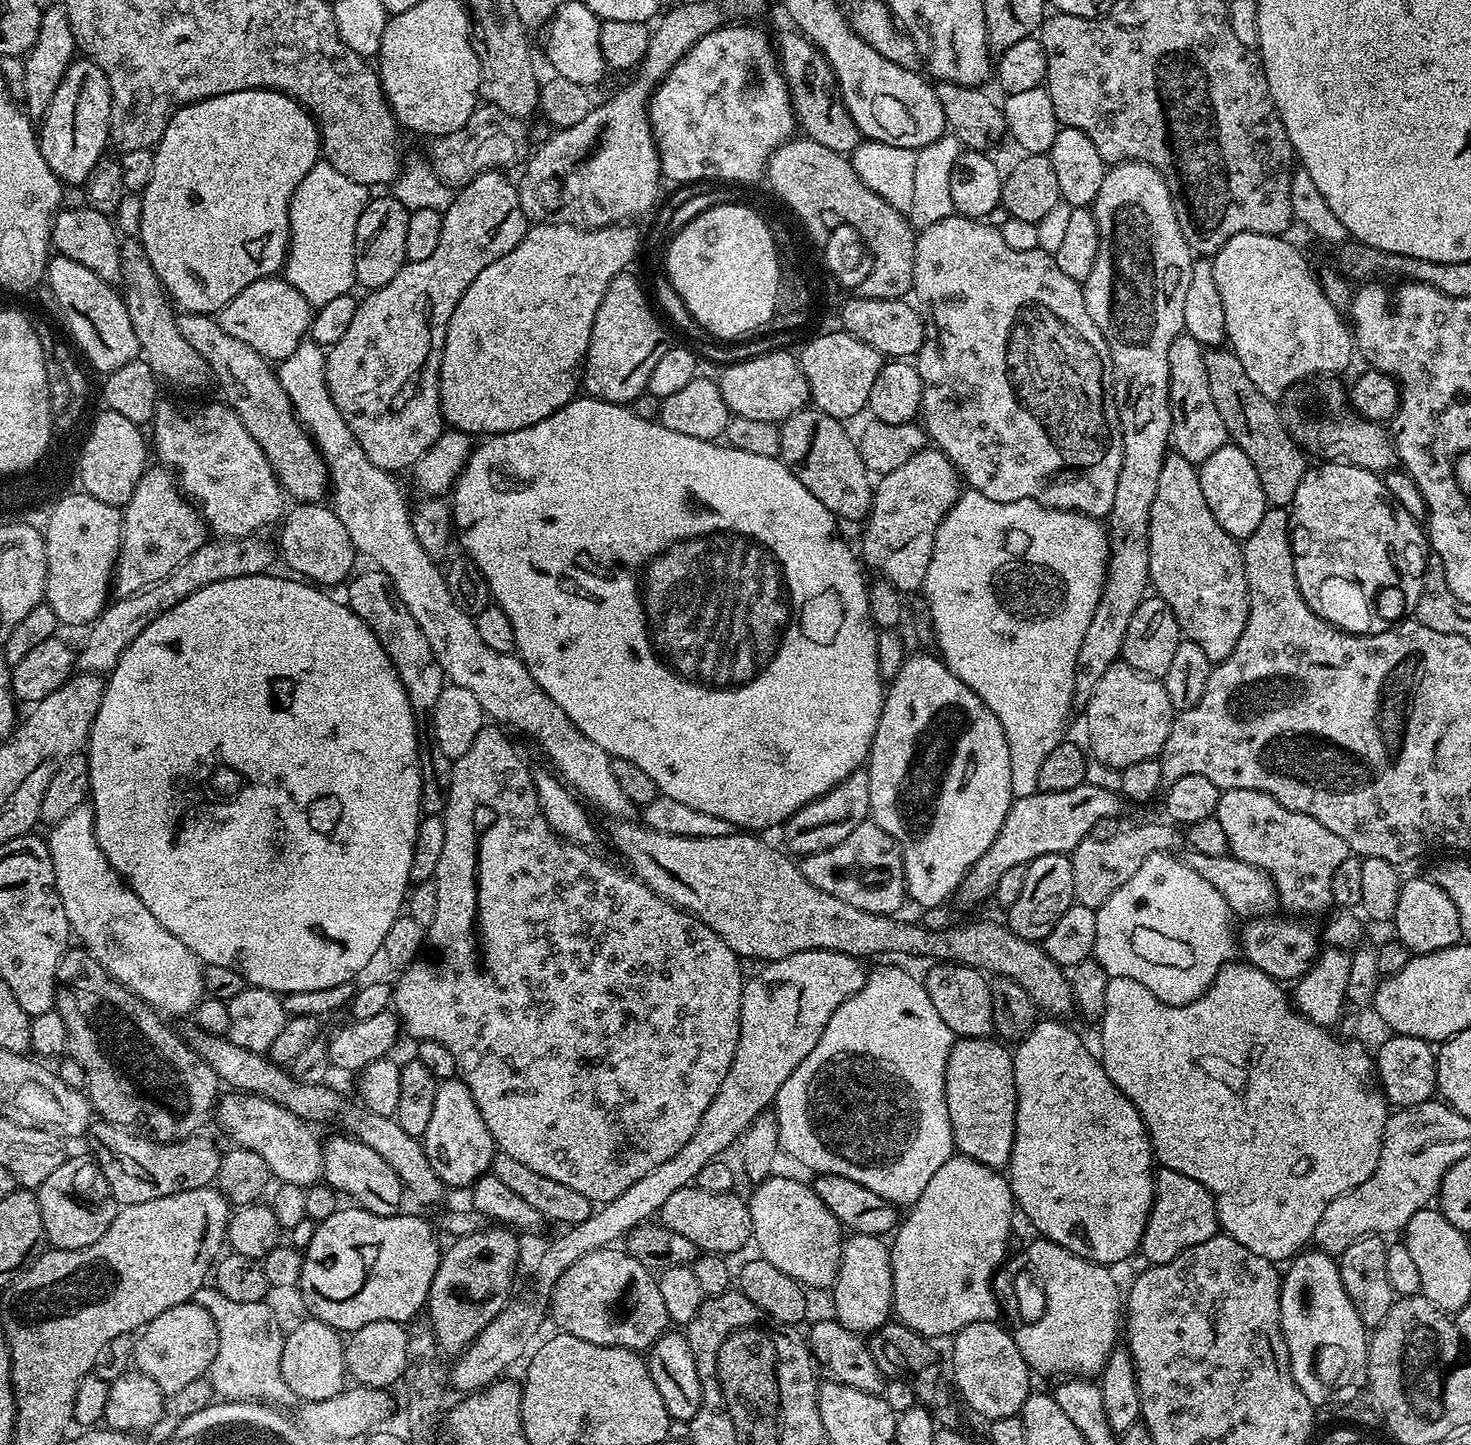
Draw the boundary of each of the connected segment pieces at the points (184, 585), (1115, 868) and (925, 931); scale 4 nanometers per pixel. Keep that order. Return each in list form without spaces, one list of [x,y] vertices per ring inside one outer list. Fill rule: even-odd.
[[[253,534],[239,538],[213,539],[203,544],[194,554],[190,554],[186,562],[182,562],[158,583],[149,584],[132,596],[113,599],[87,629],[88,641],[85,642],[84,649],[81,652],[79,649],[78,652],[79,667],[97,674],[107,674],[116,665],[131,640],[138,638],[138,634],[142,634],[142,630],[146,630],[146,626],[150,626],[154,618],[178,606],[182,598],[190,598],[194,590],[202,590],[202,586],[210,586],[210,582],[222,582],[226,578],[242,578],[267,573],[269,571],[268,544],[264,540],[259,540],[260,538],[259,535]]]
[[[1171,823],[1144,824],[1141,828],[1122,830],[1118,838],[1109,838],[1107,842],[1094,839],[1078,842],[1076,849],[1070,854],[1074,870],[1075,903],[1098,909],[1122,886],[1122,882],[1130,882],[1130,877],[1138,871],[1138,866],[1152,852],[1175,853],[1176,847],[1182,844],[1182,836]]]
[[[624,818],[624,819],[621,819],[619,822],[613,823],[613,824],[616,824],[612,828],[613,842],[616,843],[617,846],[620,847],[621,850],[624,852],[632,851],[632,852],[637,852],[637,854],[640,856],[645,856],[645,858],[648,859],[650,863],[652,863],[652,869],[649,870],[648,877],[646,877],[646,880],[647,880],[647,883],[651,885],[651,887],[654,889],[654,891],[658,893],[658,895],[663,896],[665,900],[671,900],[673,904],[683,908],[685,912],[692,913],[692,915],[695,916],[697,920],[701,920],[706,926],[710,926],[711,928],[713,928],[718,933],[718,935],[720,935],[720,937],[722,937],[722,939],[726,941],[729,946],[732,947],[732,950],[733,952],[736,953],[737,957],[745,958],[744,956],[749,956],[749,958],[752,960],[760,960],[759,962],[771,962],[774,960],[781,960],[782,958],[786,958],[787,956],[789,956],[790,954],[794,954],[795,952],[805,952],[806,950],[826,950],[827,952],[841,952],[842,954],[850,954],[851,956],[858,956],[861,958],[869,958],[868,956],[880,956],[883,954],[883,952],[905,952],[905,954],[908,956],[933,956],[931,959],[936,962],[948,962],[948,961],[953,960],[955,961],[955,963],[958,963],[958,964],[968,964],[972,968],[981,969],[985,973],[991,974],[993,977],[1006,976],[1010,978],[1011,980],[1018,982],[1026,990],[1026,994],[1030,994],[1030,998],[1032,999],[1033,1002],[1035,1002],[1037,1009],[1039,1009],[1041,1013],[1047,1014],[1049,1017],[1064,1018],[1064,1017],[1067,1017],[1066,1014],[1068,1011],[1070,1010],[1073,1011],[1074,1001],[1073,1001],[1073,994],[1072,994],[1072,986],[1071,986],[1069,977],[1066,975],[1065,969],[1061,968],[1059,964],[1054,963],[1054,961],[1046,955],[1046,953],[1043,950],[1043,947],[1041,947],[1039,943],[1029,942],[1027,940],[1023,940],[1021,936],[1015,936],[1015,934],[1012,933],[1011,928],[1005,926],[1003,923],[1000,923],[1001,924],[1000,925],[1000,924],[995,924],[995,922],[992,920],[974,920],[970,924],[962,924],[958,928],[940,928],[937,930],[937,932],[935,932],[935,930],[932,928],[923,928],[923,926],[920,924],[907,924],[907,922],[904,920],[896,920],[900,918],[893,918],[891,915],[888,915],[882,912],[867,912],[866,910],[858,910],[858,906],[850,906],[850,902],[842,902],[842,898],[834,898],[834,894],[826,894],[826,890],[818,890],[818,886],[814,886],[813,884],[810,883],[810,881],[808,881],[808,879],[804,877],[803,871],[801,871],[801,869],[798,867],[797,861],[793,859],[791,855],[785,854],[783,851],[781,851],[782,853],[780,853],[778,849],[771,848],[771,846],[768,845],[766,841],[759,840],[759,838],[756,837],[759,835],[731,834],[731,835],[724,836],[724,837],[678,837],[678,836],[675,836],[674,834],[658,833],[650,827],[641,826],[639,823],[637,823],[638,825],[631,824],[632,822],[633,821],[631,819]]]

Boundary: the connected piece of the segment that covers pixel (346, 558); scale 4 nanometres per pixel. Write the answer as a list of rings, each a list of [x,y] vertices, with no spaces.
[[[293,503],[285,511],[279,528],[280,556],[296,571],[293,573],[297,577],[320,582],[316,580],[336,580],[343,572],[353,571],[352,563],[358,560],[356,547],[352,545],[346,526],[342,526],[338,514],[327,503]]]

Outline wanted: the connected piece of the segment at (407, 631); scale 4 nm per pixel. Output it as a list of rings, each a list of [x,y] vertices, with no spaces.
[[[379,570],[371,571],[351,577],[353,580],[348,584],[346,603],[376,635],[382,650],[386,650],[394,670],[398,670],[398,678],[410,698],[413,709],[420,714],[431,713],[434,702],[438,702],[438,694],[442,694],[446,683],[442,666],[438,666],[438,658],[434,658],[434,650],[430,650],[430,642],[426,642],[422,626],[414,622],[414,614],[410,614],[406,602],[402,602],[398,590],[392,585],[392,579]]]

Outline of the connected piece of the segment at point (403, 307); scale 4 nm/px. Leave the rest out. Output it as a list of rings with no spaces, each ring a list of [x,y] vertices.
[[[500,170],[479,172],[470,183],[463,185],[453,195],[452,205],[443,211],[442,239],[438,241],[434,254],[430,254],[430,258],[422,258],[422,262],[414,262],[413,260],[405,262],[398,270],[398,274],[394,274],[394,278],[390,278],[390,282],[386,282],[386,286],[371,289],[365,295],[368,297],[357,303],[354,319],[350,322],[349,328],[346,329],[346,334],[342,334],[342,338],[338,338],[338,342],[334,342],[327,349],[324,357],[324,377],[326,378],[328,393],[334,398],[342,418],[346,418],[346,422],[350,426],[354,438],[362,446],[366,458],[370,458],[370,462],[374,462],[374,466],[378,466],[387,472],[400,474],[403,468],[411,469],[446,431],[444,415],[440,409],[440,359],[444,349],[446,330],[450,326],[450,318],[454,314],[454,306],[458,306],[458,302],[462,298],[462,294],[466,294],[470,282],[474,282],[474,278],[478,278],[478,274],[482,274],[482,270],[486,270],[486,266],[490,266],[490,262],[498,262],[498,258],[510,254],[510,250],[514,250],[514,246],[518,246],[518,242],[524,240],[524,235],[529,230],[530,221],[522,210],[519,187],[513,181],[511,184],[502,173],[503,171]]]

